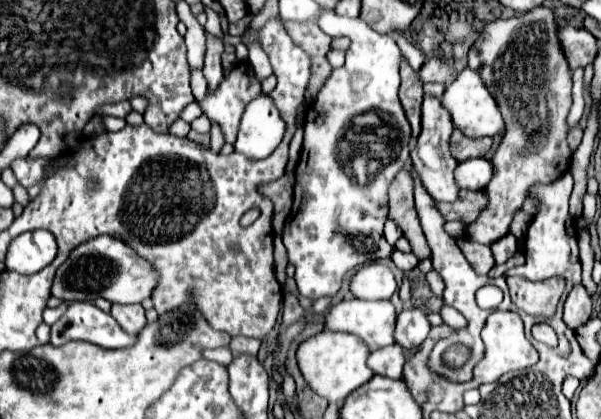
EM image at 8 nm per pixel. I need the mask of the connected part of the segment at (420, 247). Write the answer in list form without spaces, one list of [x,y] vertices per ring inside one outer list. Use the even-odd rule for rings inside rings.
[[[401,169],[389,185],[389,219],[393,219],[403,231],[405,239],[411,243],[411,249],[419,259],[431,258],[425,235],[417,225],[414,183],[407,169]]]

